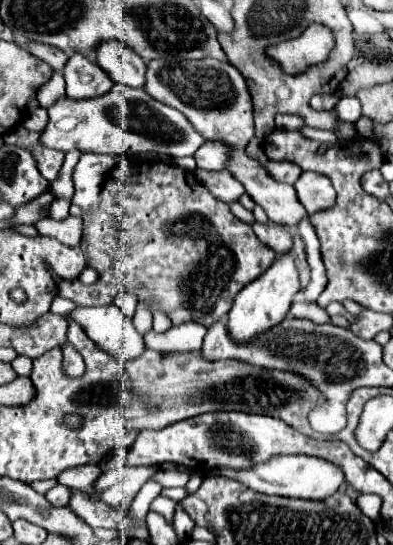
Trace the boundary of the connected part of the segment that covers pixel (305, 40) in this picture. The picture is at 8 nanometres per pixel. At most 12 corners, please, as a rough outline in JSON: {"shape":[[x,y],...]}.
{"shape":[[313,23],[265,49],[287,75],[329,59],[335,35]]}

